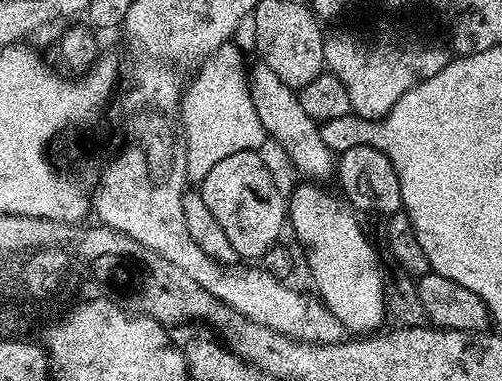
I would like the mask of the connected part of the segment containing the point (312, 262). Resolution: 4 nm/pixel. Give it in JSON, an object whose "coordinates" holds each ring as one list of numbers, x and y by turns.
{"coordinates":[[303,180,299,183,300,186,289,194,286,217,289,219,289,230,295,233,296,240,303,245,303,254,307,257,307,270,315,281,314,293,329,308,329,312,333,312,333,316,341,320,346,331,359,334,378,331,382,327,379,325,387,318,387,306,383,303,381,288,383,273,379,267,376,243,373,244,367,239,366,232,359,227,360,215,346,198,340,196,334,189,326,190,327,186,318,181]]}

